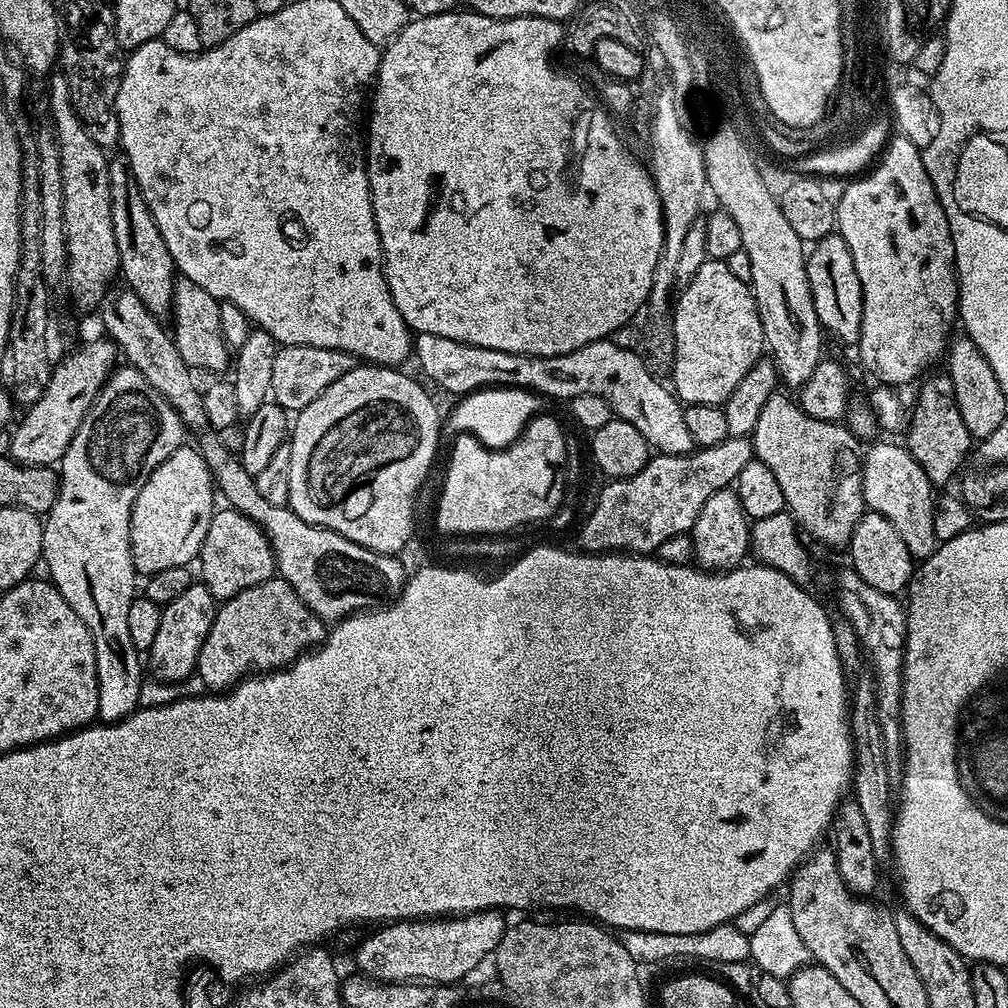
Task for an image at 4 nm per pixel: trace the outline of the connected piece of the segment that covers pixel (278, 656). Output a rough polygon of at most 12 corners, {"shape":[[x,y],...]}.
{"shape":[[279,578],[223,601],[195,675],[227,690],[324,643]]}

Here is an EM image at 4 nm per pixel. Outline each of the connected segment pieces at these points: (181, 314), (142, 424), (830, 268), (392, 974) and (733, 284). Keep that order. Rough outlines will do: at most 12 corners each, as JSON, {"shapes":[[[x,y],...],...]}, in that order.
{"shapes":[[[177,279],[170,335],[193,370],[229,371],[221,301]],[[117,367],[60,459],[47,579],[94,642],[98,716],[140,707],[130,522],[185,443]],[[838,234],[806,259],[814,314],[831,339],[855,345],[862,282]],[[499,911],[377,927],[356,948],[385,984],[459,985],[496,951]],[[711,258],[670,313],[671,387],[723,405],[766,352],[752,289]]]}

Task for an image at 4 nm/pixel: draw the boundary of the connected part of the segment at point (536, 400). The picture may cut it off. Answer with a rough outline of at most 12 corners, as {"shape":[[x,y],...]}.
{"shape":[[522,388],[480,389],[446,418],[453,435],[512,444],[540,411]]}

